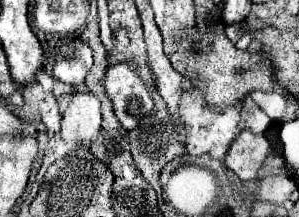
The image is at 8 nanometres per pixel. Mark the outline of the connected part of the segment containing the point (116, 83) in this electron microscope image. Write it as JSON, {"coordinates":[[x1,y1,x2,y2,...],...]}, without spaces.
{"coordinates":[[116,64,106,70,106,80,104,80,104,90,108,98,114,104,116,118,126,130,134,130,140,124,138,116,128,114,128,102,132,98,138,98,142,102,142,114,148,114,152,110,152,98,144,86,144,82,136,76,136,72,128,64]]}

